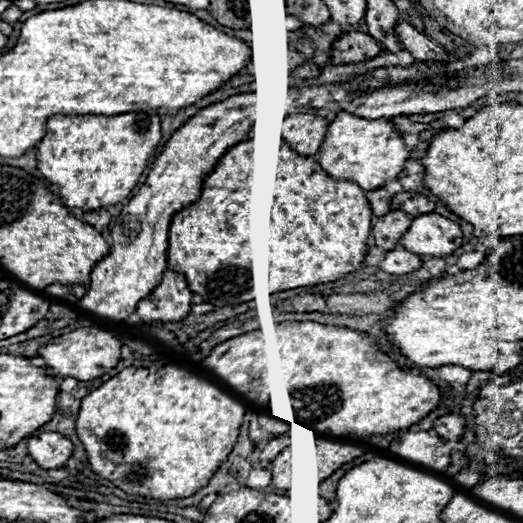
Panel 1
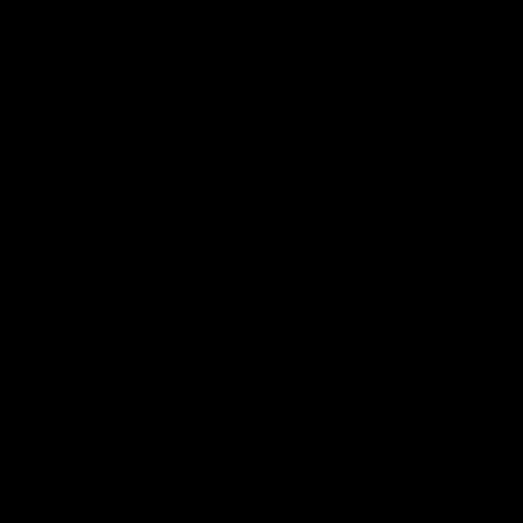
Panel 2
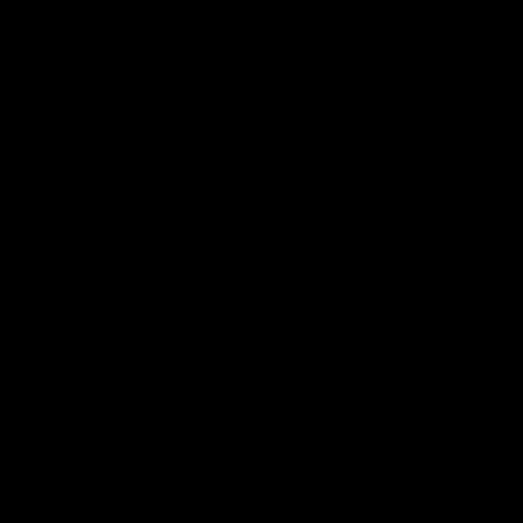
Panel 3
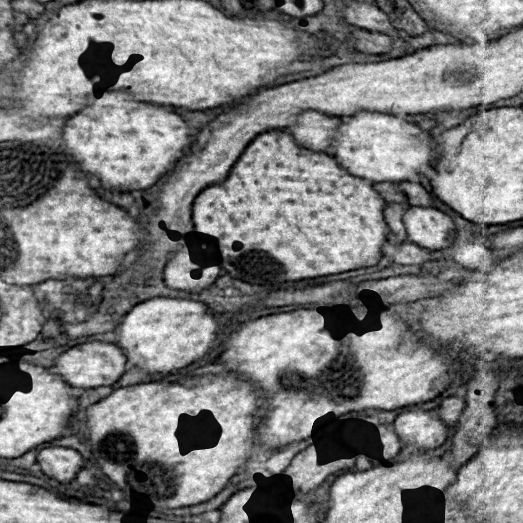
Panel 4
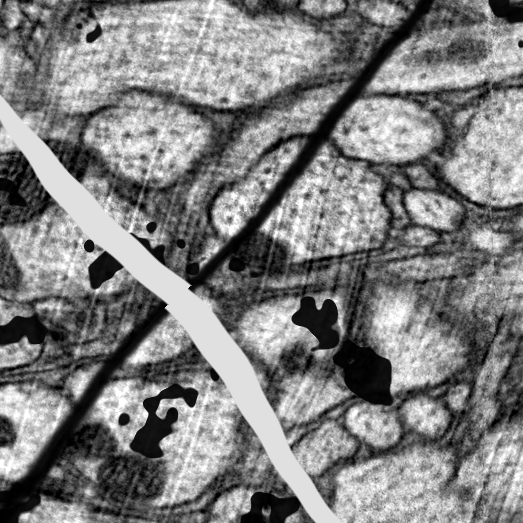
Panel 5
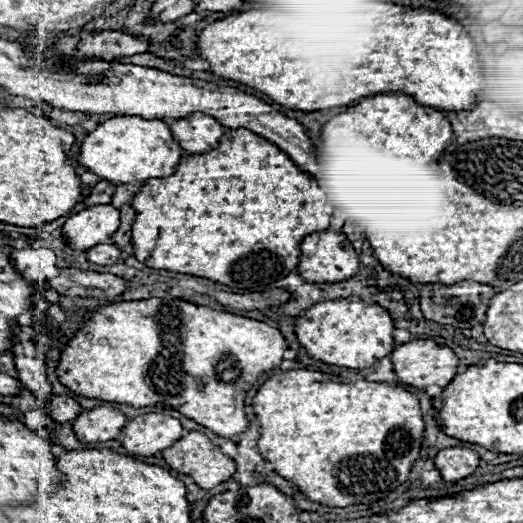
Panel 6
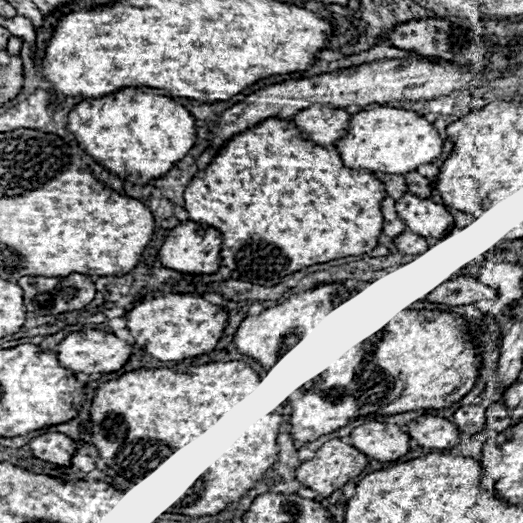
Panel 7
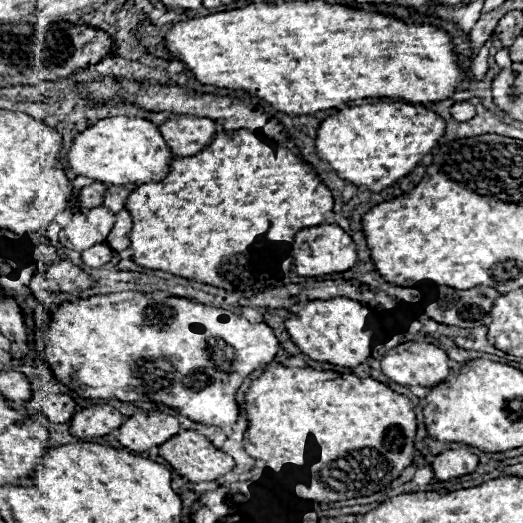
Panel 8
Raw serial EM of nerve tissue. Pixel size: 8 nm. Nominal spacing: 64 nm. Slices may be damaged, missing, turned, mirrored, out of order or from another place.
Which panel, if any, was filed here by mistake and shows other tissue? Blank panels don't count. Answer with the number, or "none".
none

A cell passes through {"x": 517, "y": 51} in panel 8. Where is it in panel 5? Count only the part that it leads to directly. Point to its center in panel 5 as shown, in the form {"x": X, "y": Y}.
{"x": 19, "y": 37}

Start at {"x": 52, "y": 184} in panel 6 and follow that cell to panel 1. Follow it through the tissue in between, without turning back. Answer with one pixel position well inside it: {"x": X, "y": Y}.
{"x": 507, "y": 172}

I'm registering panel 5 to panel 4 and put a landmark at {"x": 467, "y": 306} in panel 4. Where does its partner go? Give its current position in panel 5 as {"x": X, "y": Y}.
{"x": 478, "y": 286}

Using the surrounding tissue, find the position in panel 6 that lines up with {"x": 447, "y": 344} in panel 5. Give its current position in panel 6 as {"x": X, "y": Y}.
{"x": 84, "y": 362}

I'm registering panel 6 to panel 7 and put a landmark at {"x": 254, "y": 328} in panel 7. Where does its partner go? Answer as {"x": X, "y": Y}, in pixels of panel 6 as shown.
{"x": 261, "y": 337}

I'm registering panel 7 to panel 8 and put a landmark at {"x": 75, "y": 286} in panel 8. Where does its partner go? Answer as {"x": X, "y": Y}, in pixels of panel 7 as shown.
{"x": 456, "y": 297}

